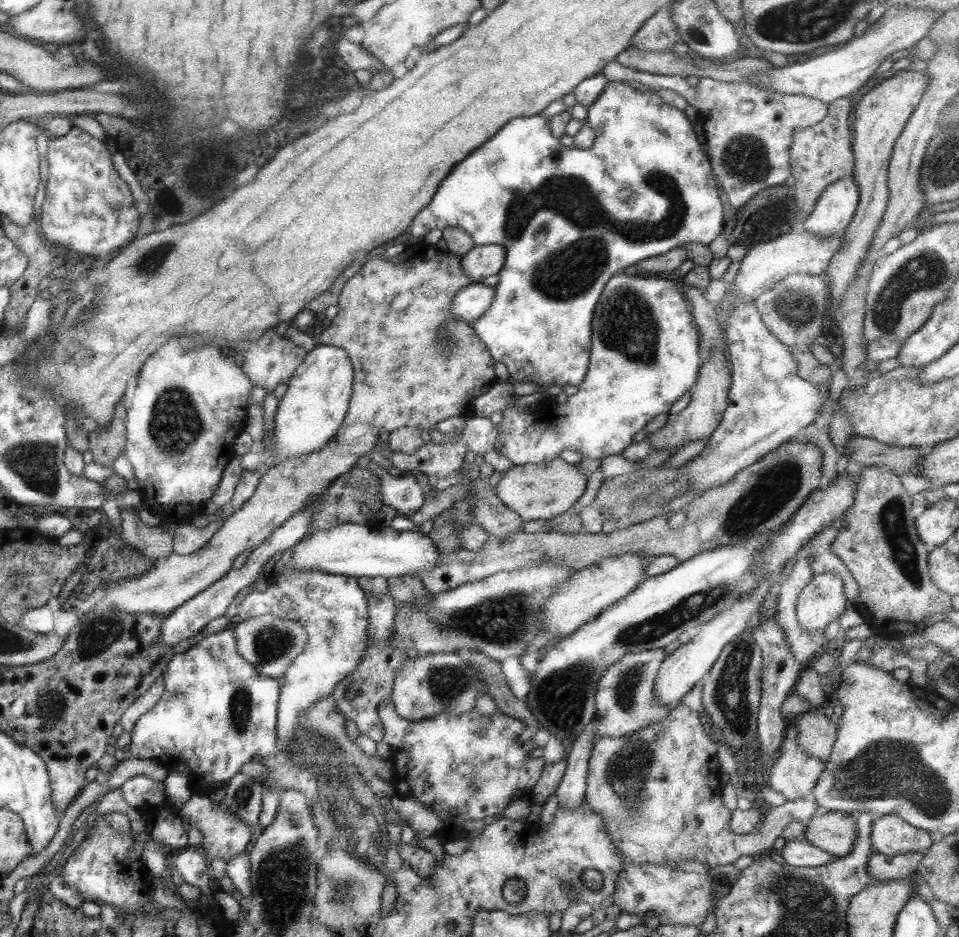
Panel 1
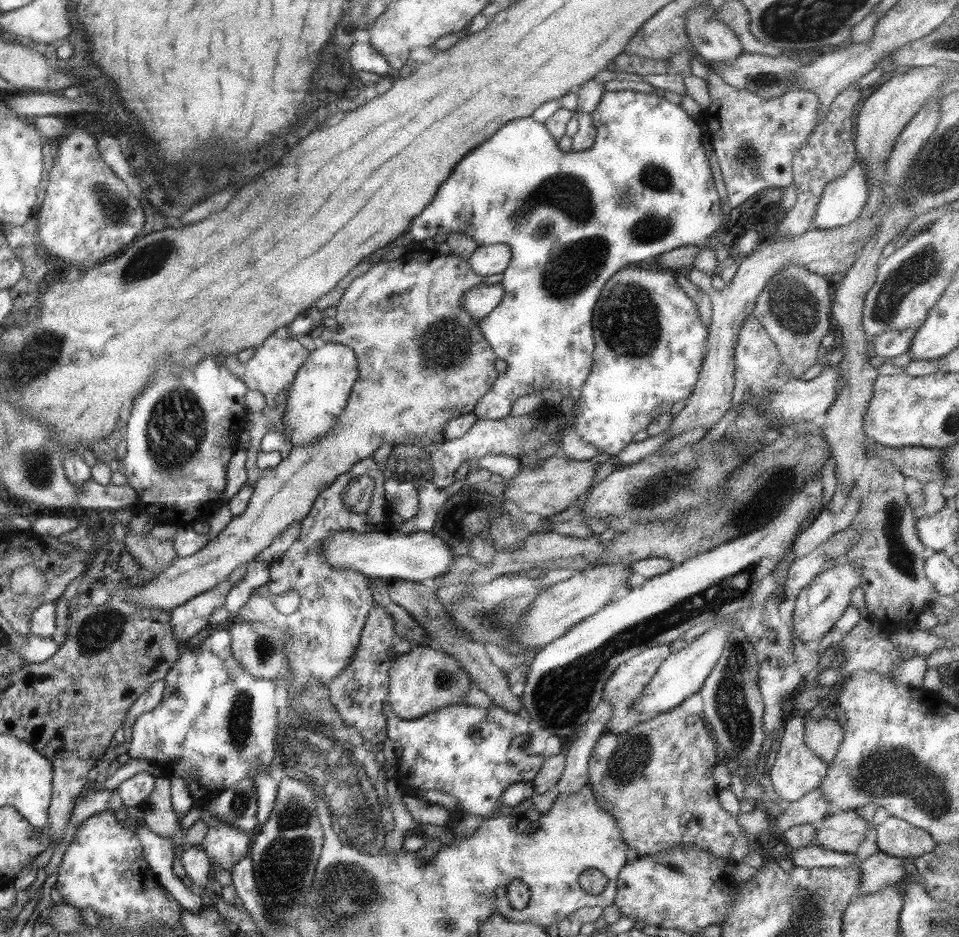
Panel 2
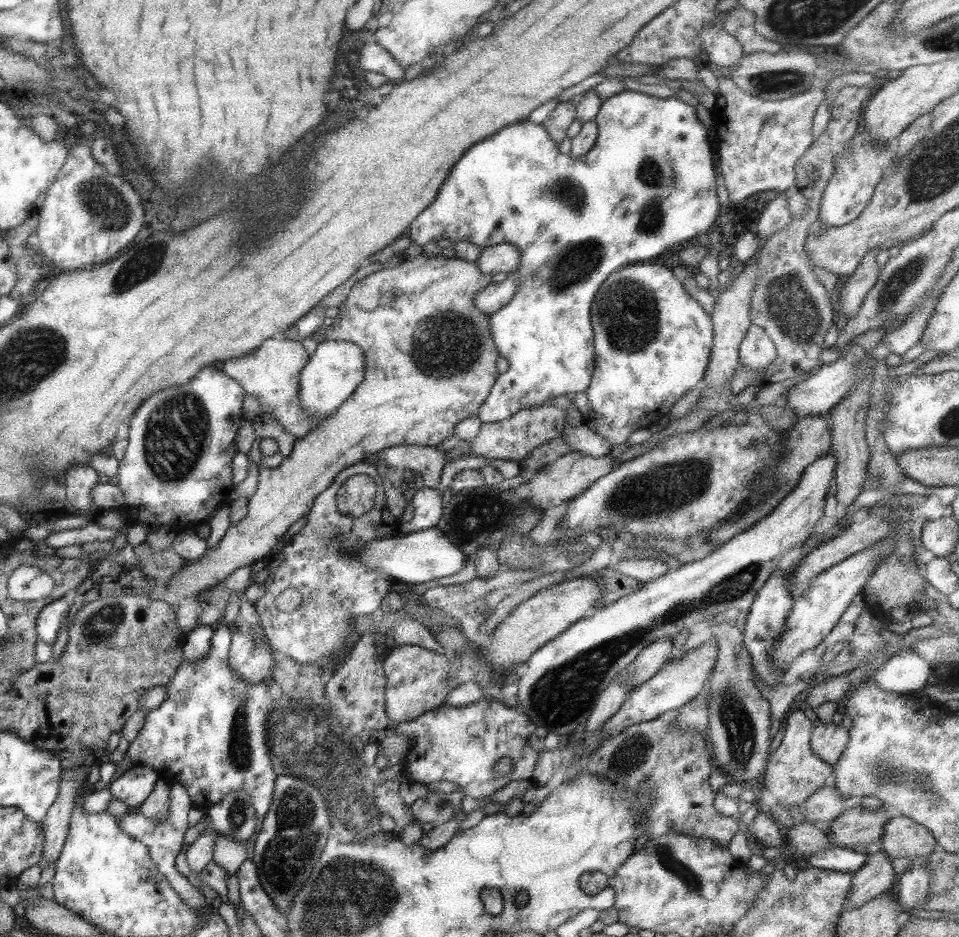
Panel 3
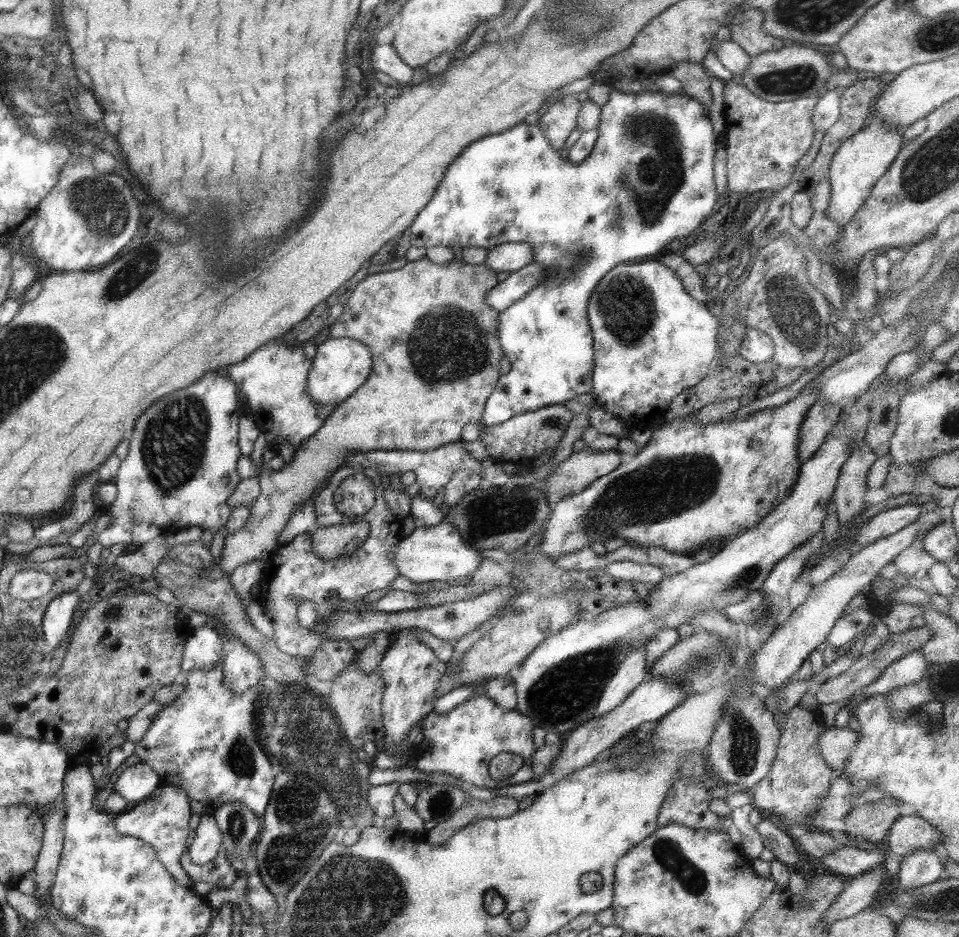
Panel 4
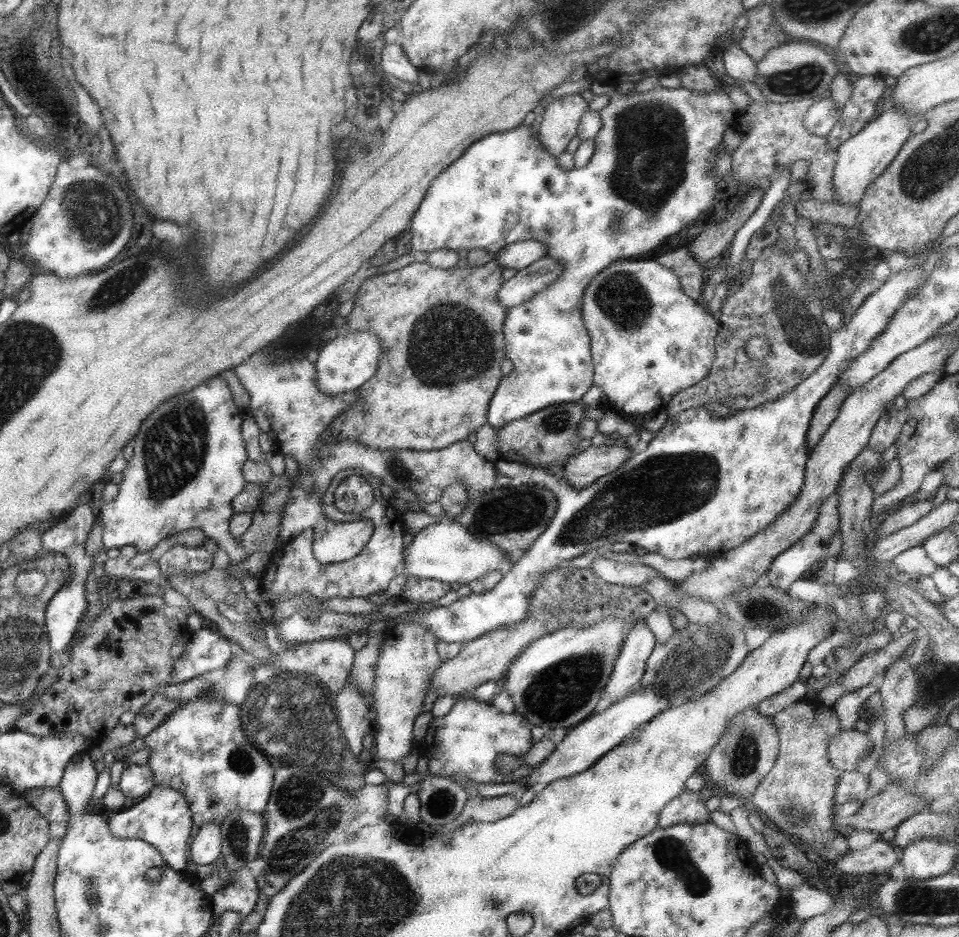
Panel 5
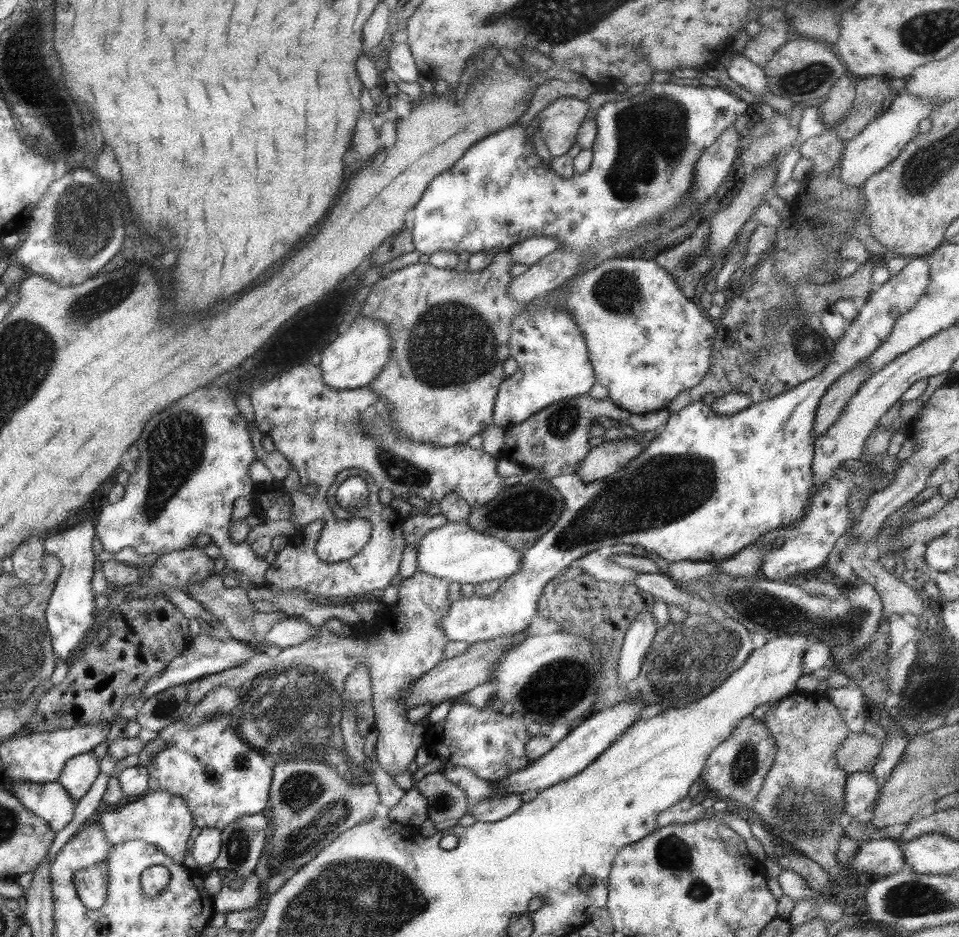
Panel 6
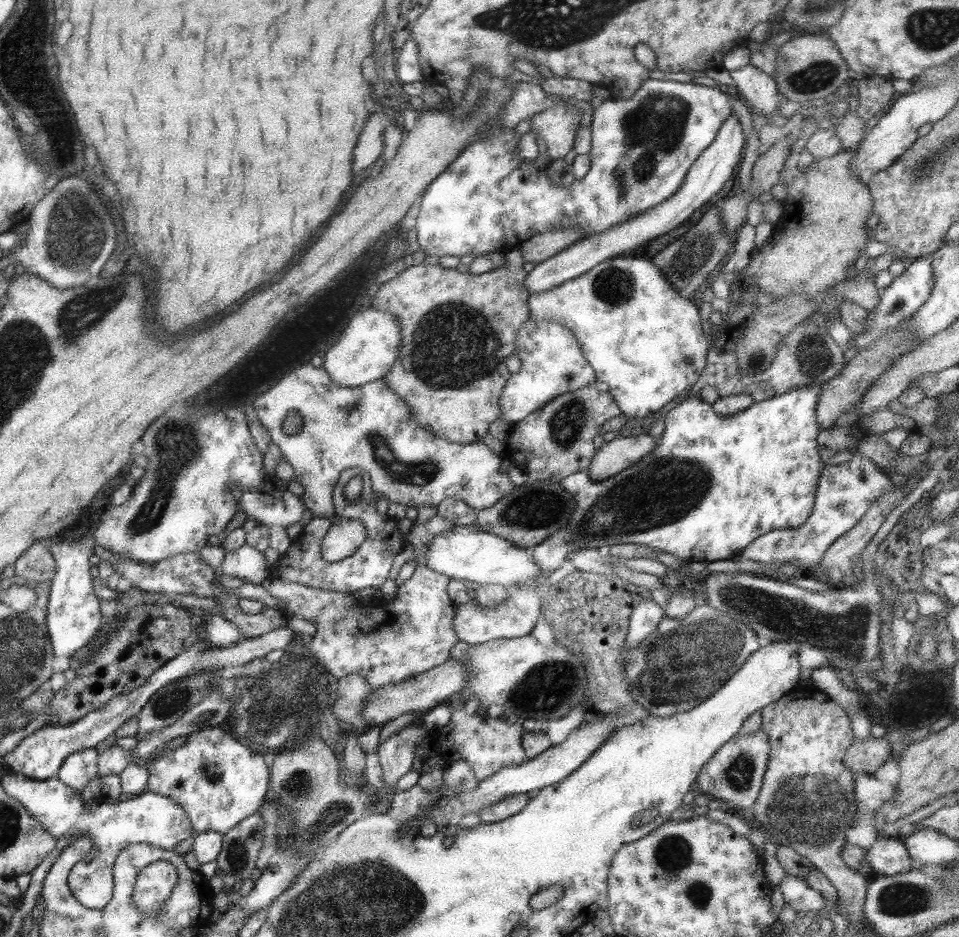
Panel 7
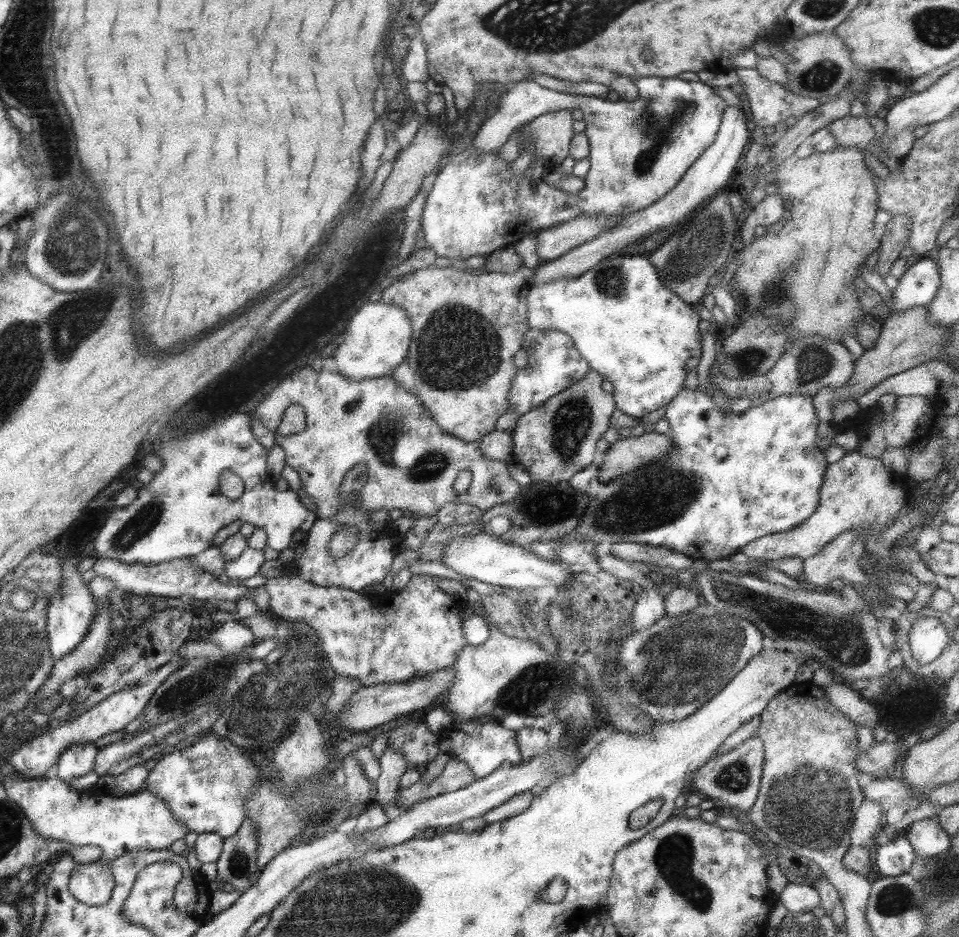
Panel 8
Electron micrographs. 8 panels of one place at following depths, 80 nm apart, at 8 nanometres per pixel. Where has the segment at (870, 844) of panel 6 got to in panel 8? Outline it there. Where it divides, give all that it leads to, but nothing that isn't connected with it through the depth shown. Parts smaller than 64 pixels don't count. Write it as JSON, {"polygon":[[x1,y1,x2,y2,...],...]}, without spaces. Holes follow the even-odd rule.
{"polygon":[[886,837,878,841,875,849,875,868,884,877,900,876,907,872,916,852,905,837]]}

